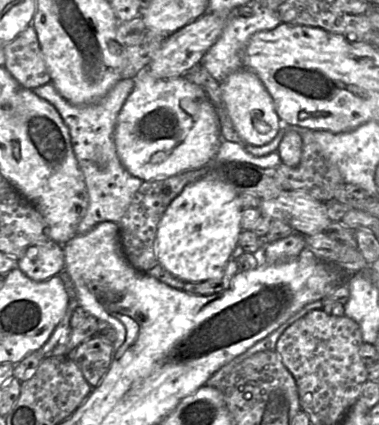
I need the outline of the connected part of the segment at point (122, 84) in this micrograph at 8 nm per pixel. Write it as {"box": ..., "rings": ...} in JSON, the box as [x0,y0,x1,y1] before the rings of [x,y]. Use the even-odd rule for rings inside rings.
{"box":[33,79,143,234],"rings":[[[121,79],[105,96],[86,105],[68,102],[51,82],[33,89],[37,96],[56,108],[67,125],[72,149],[85,180],[89,202],[86,213],[77,226],[77,234],[85,234],[101,222],[118,223],[143,183],[123,166],[114,140],[118,115],[133,86],[134,79]]]}

